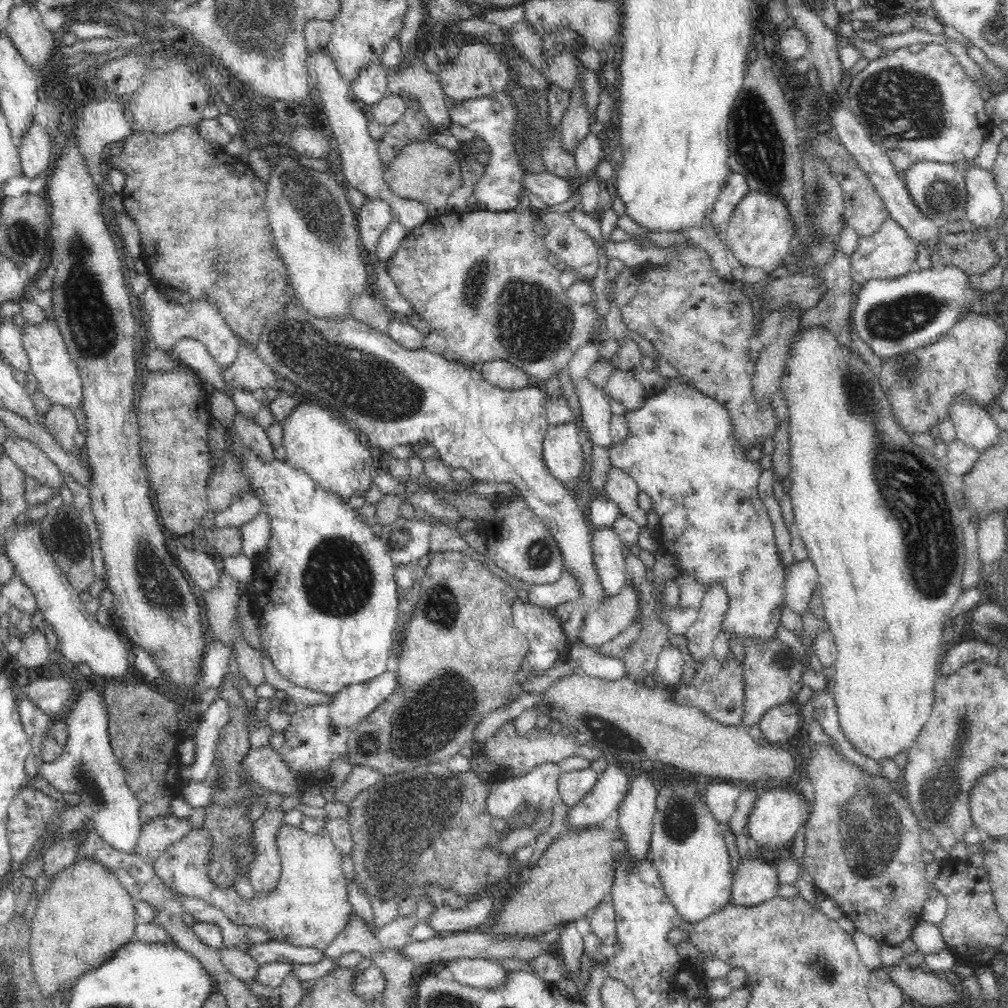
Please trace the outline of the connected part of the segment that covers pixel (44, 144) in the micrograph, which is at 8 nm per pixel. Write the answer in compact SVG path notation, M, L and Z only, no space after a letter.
M34 122L18 146L21 161L21 173L28 179L41 176L50 167L50 154L52 154L52 138L44 133L40 126Z

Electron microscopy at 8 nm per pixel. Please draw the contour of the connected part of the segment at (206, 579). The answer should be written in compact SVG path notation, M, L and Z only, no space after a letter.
M181 537L176 539L176 548L178 550L176 563L183 571L187 571L186 575L192 578L195 586L205 591L218 584L222 572L220 559L208 551L185 549Z

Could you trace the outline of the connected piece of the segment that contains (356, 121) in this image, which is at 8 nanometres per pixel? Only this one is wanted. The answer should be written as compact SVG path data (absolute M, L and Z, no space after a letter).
M322 46L315 54L316 77L313 79L314 89L321 98L320 107L325 108L324 114L328 114L330 133L333 144L341 154L342 171L348 185L355 188L365 198L381 198L382 201L390 204L394 213L398 215L398 221L407 228L408 232L412 229L423 226L428 220L429 215L426 206L416 200L407 199L394 193L386 183L385 168L378 153L379 142L374 141L368 132L368 117L366 109L358 109L348 98L348 84L346 79L337 69L335 60L329 56L328 48Z

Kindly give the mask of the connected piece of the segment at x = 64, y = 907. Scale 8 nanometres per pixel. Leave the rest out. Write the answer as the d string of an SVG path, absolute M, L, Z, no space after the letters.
M80 859L58 871L48 890L37 902L32 919L31 959L34 976L42 997L49 997L61 988L72 988L86 971L100 966L118 947L135 940L135 904L132 895L122 886L114 871L92 859Z

